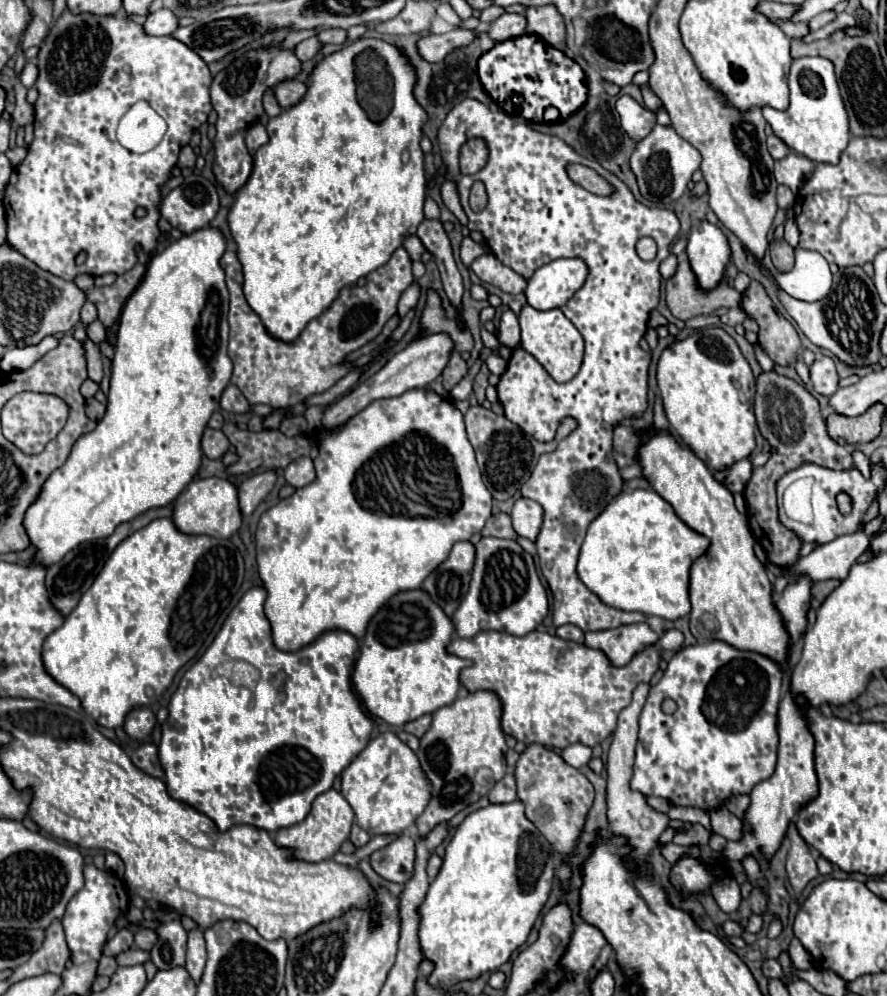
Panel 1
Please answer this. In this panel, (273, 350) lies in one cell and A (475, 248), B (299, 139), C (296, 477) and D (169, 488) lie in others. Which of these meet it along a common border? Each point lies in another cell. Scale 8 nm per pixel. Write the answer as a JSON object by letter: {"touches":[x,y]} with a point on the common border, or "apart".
{"A":"apart","B":{"touches":[261,319]},"C":"apart","D":{"touches":[227,314]}}

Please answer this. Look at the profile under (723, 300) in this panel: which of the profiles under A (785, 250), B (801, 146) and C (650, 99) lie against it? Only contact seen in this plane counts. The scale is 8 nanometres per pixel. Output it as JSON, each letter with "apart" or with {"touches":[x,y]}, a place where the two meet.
{"A":"apart","B":"apart","C":"apart"}

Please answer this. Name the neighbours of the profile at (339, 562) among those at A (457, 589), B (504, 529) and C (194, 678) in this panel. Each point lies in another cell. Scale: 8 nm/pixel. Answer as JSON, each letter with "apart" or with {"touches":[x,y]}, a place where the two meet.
{"A":{"touches":[443,561]},"B":{"touches":[486,520]},"C":{"touches":[306,644]}}

